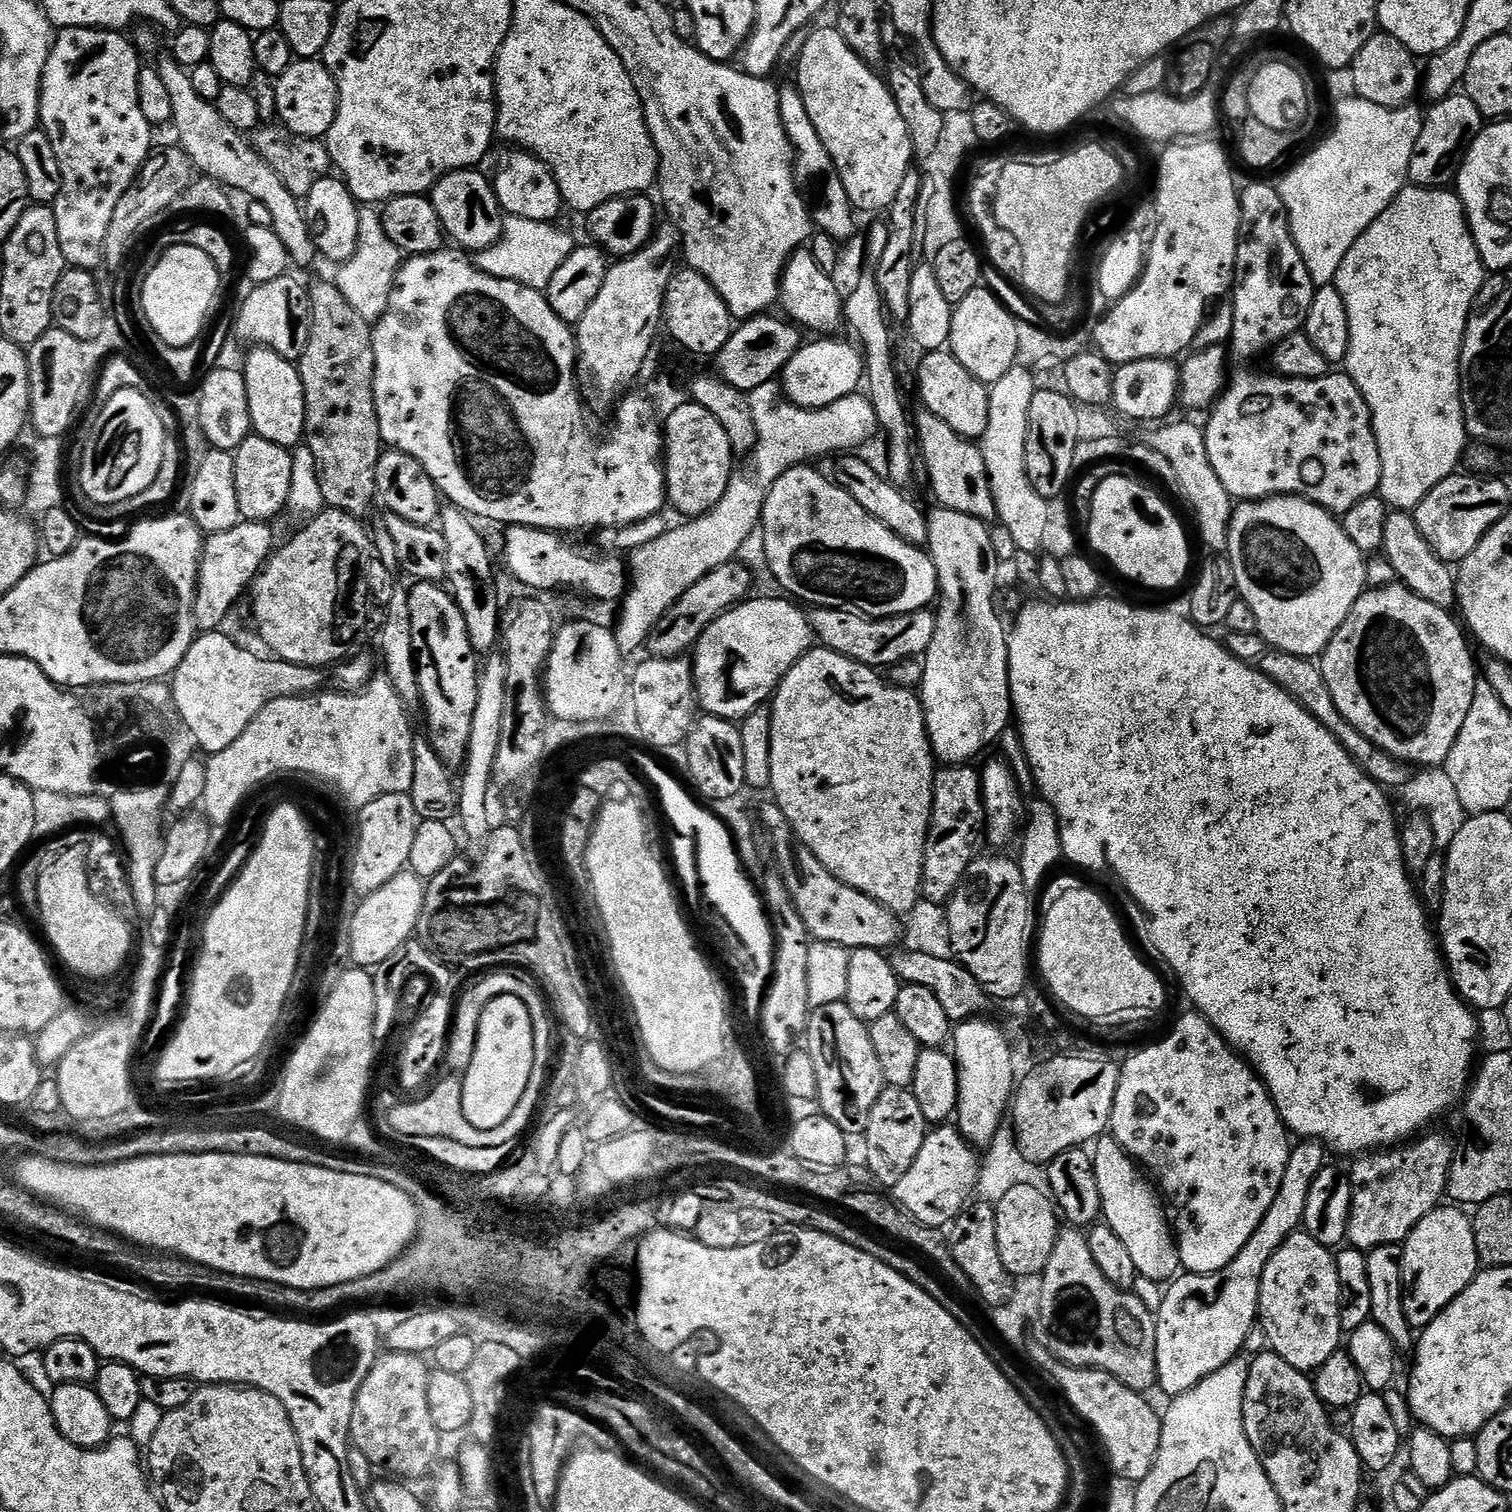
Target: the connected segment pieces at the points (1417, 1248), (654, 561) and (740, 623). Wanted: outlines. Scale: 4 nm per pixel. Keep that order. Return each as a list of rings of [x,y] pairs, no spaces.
[[[1441,1206],[1426,1214],[1403,1242],[1400,1278],[1404,1282],[1404,1309],[1413,1330],[1423,1330],[1458,1294],[1470,1286],[1482,1265],[1474,1242],[1474,1230],[1469,1213],[1460,1206]]]
[[[773,382],[771,384],[763,384],[762,386],[758,386],[754,389],[754,391],[748,393],[748,401],[750,402],[750,410],[752,411],[752,418],[754,420],[754,430],[756,431],[756,445],[752,447],[751,452],[749,452],[746,457],[746,463],[748,463],[748,465],[746,465],[741,472],[739,469],[739,471],[733,475],[732,479],[728,482],[726,494],[722,494],[720,501],[717,502],[717,504],[714,505],[709,512],[704,512],[701,516],[689,519],[687,522],[680,522],[684,524],[678,525],[677,528],[670,529],[669,532],[662,533],[661,536],[654,537],[653,540],[646,541],[641,548],[636,548],[633,550],[632,564],[630,560],[630,583],[627,585],[626,595],[622,600],[622,605],[624,604],[624,613],[622,613],[620,616],[620,628],[622,631],[636,632],[639,630],[639,628],[641,628],[641,630],[652,628],[660,621],[662,614],[666,614],[666,610],[669,608],[669,606],[671,606],[674,602],[678,602],[678,598],[682,594],[686,594],[686,590],[690,590],[690,586],[694,586],[694,582],[698,582],[698,578],[702,578],[706,574],[710,574],[716,568],[720,568],[723,564],[733,563],[733,561],[739,557],[736,555],[739,554],[740,547],[742,547],[743,544],[751,538],[752,531],[754,531],[755,528],[757,531],[758,525],[761,523],[764,514],[764,500],[766,497],[768,497],[768,492],[774,486],[776,479],[778,479],[782,474],[786,474],[786,470],[788,468],[795,468],[797,466],[807,465],[809,462],[816,462],[812,460],[818,459],[819,456],[832,456],[835,454],[835,452],[840,452],[839,454],[848,454],[853,450],[860,450],[856,448],[862,447],[872,435],[877,435],[878,432],[876,415],[874,414],[874,406],[868,401],[867,395],[864,394],[853,394],[851,396],[847,396],[846,398],[842,398],[838,402],[834,402],[825,408],[800,408],[796,404],[791,404],[791,402],[788,401],[788,399],[785,397],[783,387],[781,387],[779,383]]]
[[[749,598],[723,612],[701,633],[690,656],[692,686],[701,713],[729,722],[743,721],[775,693],[784,673],[813,647],[805,609],[791,599],[783,599]]]

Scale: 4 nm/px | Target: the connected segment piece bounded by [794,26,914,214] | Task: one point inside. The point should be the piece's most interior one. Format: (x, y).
(855, 115)

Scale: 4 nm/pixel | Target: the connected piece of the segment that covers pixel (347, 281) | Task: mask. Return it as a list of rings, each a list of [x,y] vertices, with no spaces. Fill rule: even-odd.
[[[366,208],[359,216],[359,232],[354,252],[349,260],[339,267],[341,269],[334,282],[355,312],[361,314],[364,320],[374,322],[381,319],[387,311],[388,297],[401,263],[402,253],[384,233],[379,213]]]

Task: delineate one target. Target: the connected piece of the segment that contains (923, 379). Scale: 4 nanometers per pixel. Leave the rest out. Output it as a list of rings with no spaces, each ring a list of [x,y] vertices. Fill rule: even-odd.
[[[951,351],[925,352],[919,358],[921,359],[920,369],[916,372],[916,380],[920,383],[920,400],[924,403],[923,407],[943,422],[946,422],[950,429],[956,431],[958,435],[964,436],[966,440],[979,441],[980,437],[989,431],[990,428],[988,418],[990,414],[990,402],[988,401],[989,385],[982,383],[978,378],[974,378],[970,374],[970,370],[966,370],[966,366],[962,366],[952,356]]]

